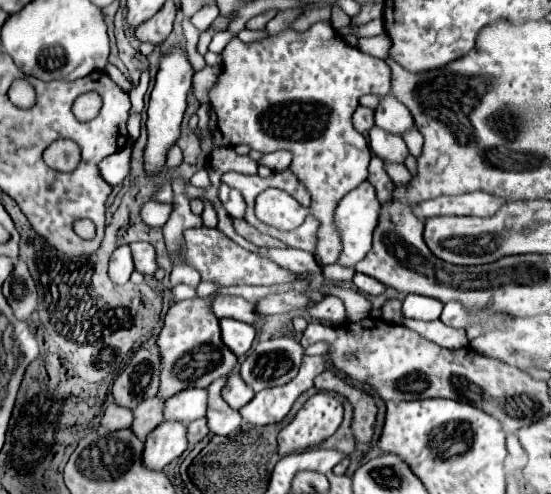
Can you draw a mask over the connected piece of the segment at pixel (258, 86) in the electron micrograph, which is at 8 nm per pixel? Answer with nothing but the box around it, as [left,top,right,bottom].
[208,22,390,264]

